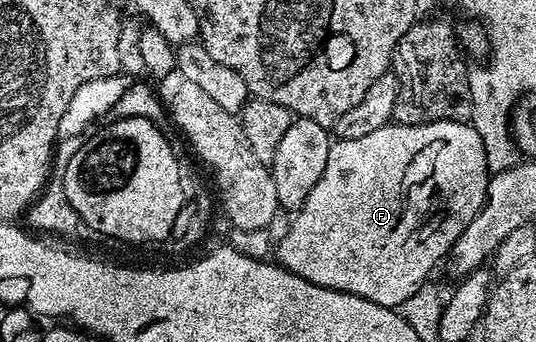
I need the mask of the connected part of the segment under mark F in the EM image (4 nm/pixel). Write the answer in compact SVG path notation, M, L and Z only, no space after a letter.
M428 122L418 126L390 124L378 128L376 132L371 132L367 136L337 138L327 152L327 168L323 168L323 176L319 176L319 184L311 188L311 196L307 196L301 209L292 215L293 223L290 224L289 231L282 236L278 246L276 243L276 261L285 270L290 270L295 276L316 286L328 290L341 290L344 294L354 294L380 306L399 308L407 299L415 296L415 292L419 292L421 286L430 281L429 273L436 268L437 261L440 258L442 261L448 255L453 242L459 240L463 228L467 228L467 224L471 224L473 217L481 211L490 177L490 171L485 165L483 140L469 122Z

